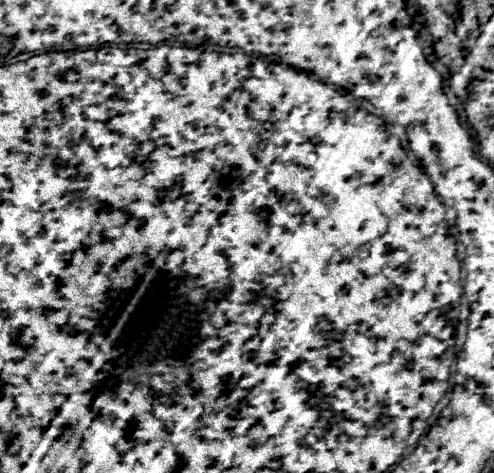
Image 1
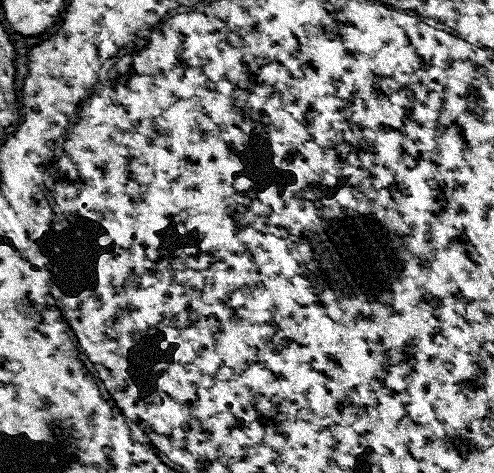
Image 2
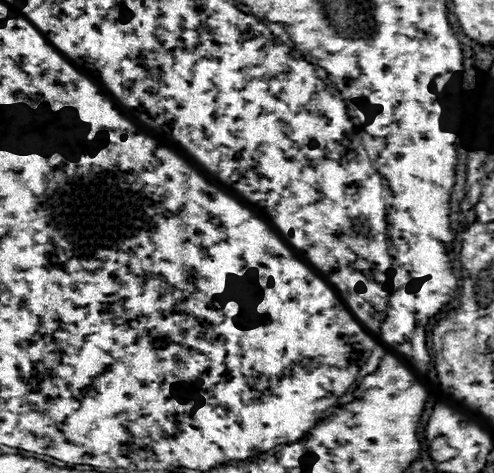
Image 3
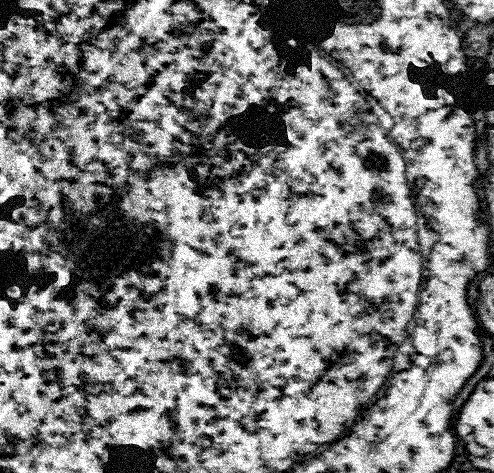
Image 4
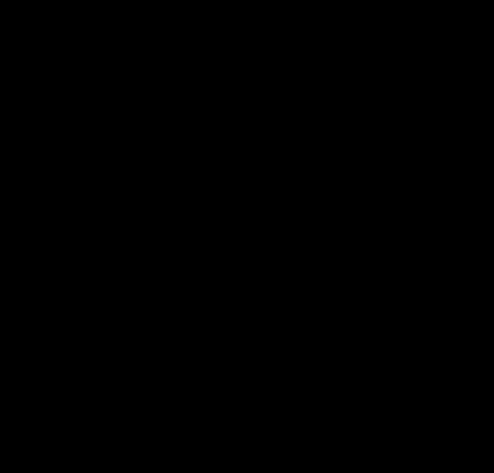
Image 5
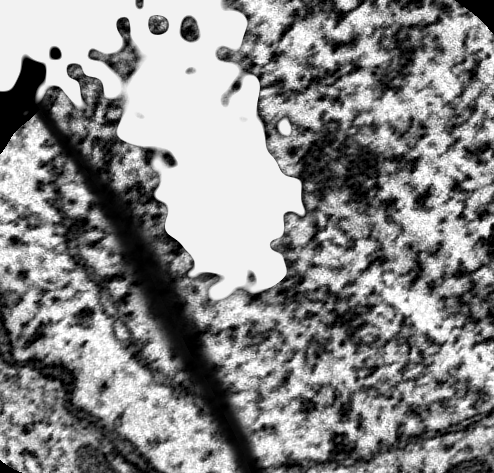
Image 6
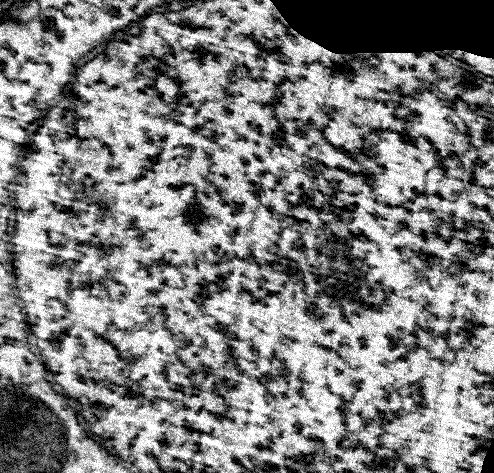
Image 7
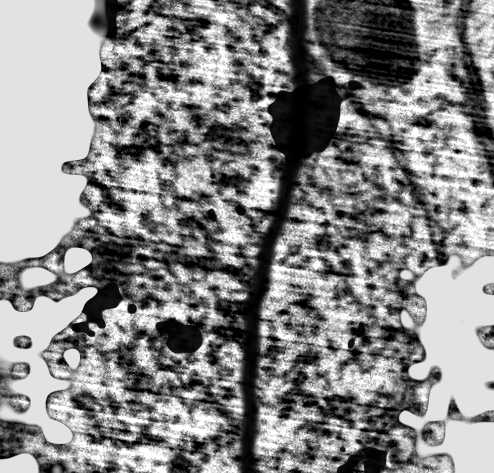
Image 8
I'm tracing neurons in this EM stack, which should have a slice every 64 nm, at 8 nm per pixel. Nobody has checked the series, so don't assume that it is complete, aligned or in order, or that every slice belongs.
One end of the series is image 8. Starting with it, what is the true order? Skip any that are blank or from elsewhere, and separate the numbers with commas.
8, 7, 6, 4, 3, 2, 1

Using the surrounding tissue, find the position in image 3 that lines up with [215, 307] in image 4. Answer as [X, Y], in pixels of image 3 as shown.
[199, 287]

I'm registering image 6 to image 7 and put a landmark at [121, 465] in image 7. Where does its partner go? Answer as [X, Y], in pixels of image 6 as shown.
[401, 448]

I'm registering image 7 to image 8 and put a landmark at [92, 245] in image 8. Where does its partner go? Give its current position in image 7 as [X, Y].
[371, 300]

